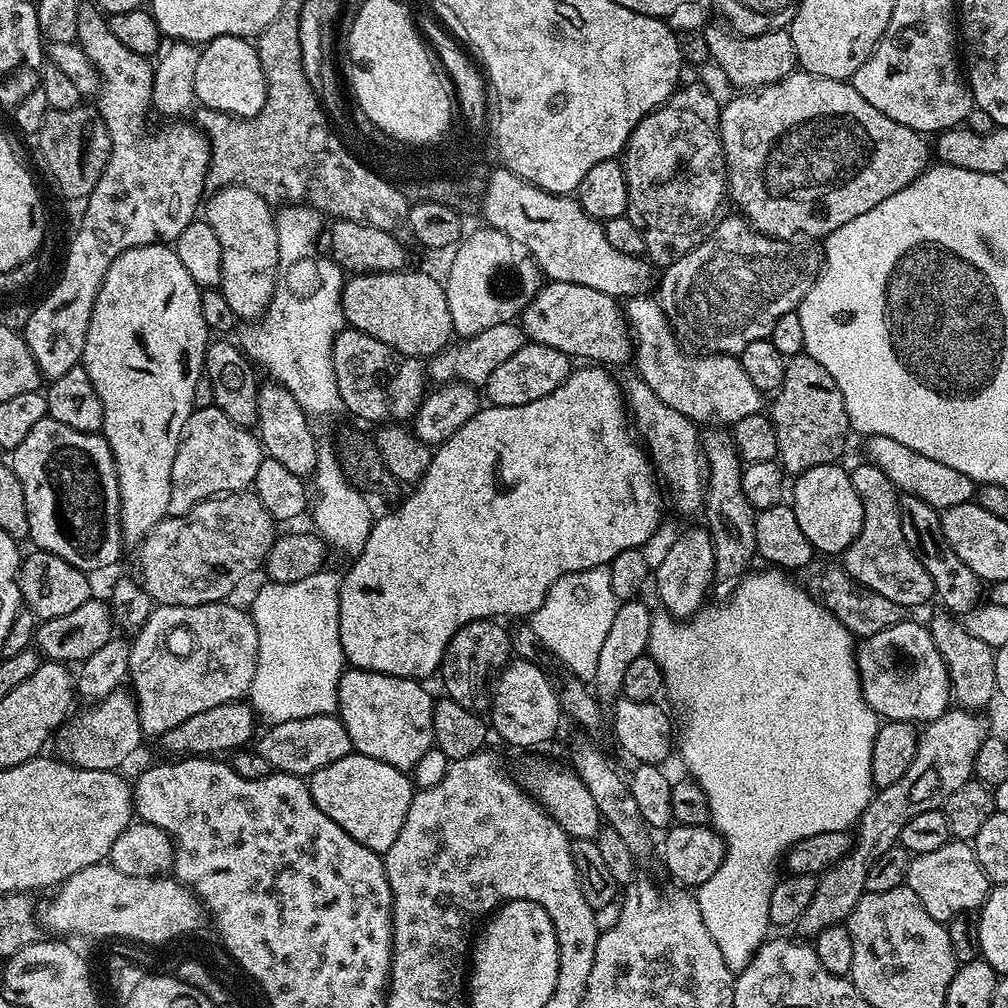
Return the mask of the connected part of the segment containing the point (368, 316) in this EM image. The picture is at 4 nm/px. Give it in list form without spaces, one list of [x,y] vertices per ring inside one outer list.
[[[412,271],[353,275],[345,283],[340,301],[345,321],[362,334],[370,334],[370,338],[378,338],[378,342],[386,342],[407,356],[431,358],[445,351],[448,339],[453,339],[450,306],[439,279]]]

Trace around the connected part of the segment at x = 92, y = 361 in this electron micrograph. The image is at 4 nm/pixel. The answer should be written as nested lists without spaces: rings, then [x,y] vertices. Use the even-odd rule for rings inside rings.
[[[167,244],[138,246],[118,254],[118,258],[114,258],[114,262],[110,264],[110,270],[106,272],[106,278],[102,282],[94,310],[90,316],[90,330],[84,347],[82,367],[86,370],[86,374],[90,374],[90,382],[94,382],[94,388],[98,390],[98,396],[102,398],[104,407],[102,435],[108,441],[116,466],[116,477],[120,490],[120,529],[124,532],[124,543],[128,546],[139,545],[140,541],[150,534],[150,530],[154,530],[154,526],[158,526],[158,522],[162,522],[168,515],[174,454],[178,454],[184,427],[194,410],[192,403],[194,402],[195,384],[199,382],[204,372],[204,349],[210,343],[210,333],[202,318],[201,291],[202,289],[194,282],[194,278],[190,278],[186,266],[182,266],[182,258],[178,258],[175,247]]]

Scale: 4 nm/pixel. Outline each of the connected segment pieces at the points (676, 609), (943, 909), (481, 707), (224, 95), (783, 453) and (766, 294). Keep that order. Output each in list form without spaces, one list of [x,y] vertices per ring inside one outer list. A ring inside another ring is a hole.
[[[707,527],[692,528],[684,532],[668,548],[668,553],[654,568],[654,584],[656,592],[664,603],[663,611],[673,618],[691,618],[705,607],[704,595],[708,587],[714,584],[716,574],[716,555],[712,545],[712,535]]]
[[[949,839],[947,844],[930,850],[930,854],[913,856],[906,886],[918,894],[918,902],[930,914],[930,918],[947,922],[963,912],[976,912],[988,897],[990,883],[979,864],[971,843]]]
[[[495,619],[475,620],[466,626],[462,626],[458,630],[458,634],[454,634],[454,638],[450,638],[450,646],[446,646],[446,654],[444,660],[438,669],[438,676],[444,679],[444,688],[447,699],[458,702],[458,706],[466,706],[466,710],[477,714],[484,714],[491,709],[492,693],[495,689],[497,680],[504,672],[504,668],[510,662],[513,655],[512,638],[509,629],[504,629],[503,623],[497,622]]]
[[[219,36],[203,45],[194,70],[194,94],[204,108],[225,112],[227,116],[257,116],[268,97],[268,83],[255,43],[242,36]]]
[[[807,354],[791,357],[785,363],[784,381],[773,400],[776,401],[770,419],[776,428],[776,454],[785,473],[799,474],[841,459],[850,433],[846,402],[842,390],[838,390],[838,382],[830,378],[822,362]]]
[[[739,214],[725,215],[724,221],[697,248],[663,269],[661,276],[664,277],[660,280],[658,293],[662,310],[667,314],[673,329],[680,334],[685,332],[700,347],[697,349],[708,354],[736,356],[746,350],[750,342],[769,339],[774,322],[778,322],[782,314],[797,311],[801,298],[816,281],[817,253],[815,256],[796,246],[792,242],[775,240],[773,236],[764,236]]]

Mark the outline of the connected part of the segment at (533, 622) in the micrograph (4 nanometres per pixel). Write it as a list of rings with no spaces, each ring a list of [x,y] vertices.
[[[607,566],[578,570],[558,578],[558,582],[550,586],[542,606],[538,606],[538,610],[530,617],[530,627],[534,634],[538,634],[538,638],[542,638],[546,650],[550,650],[550,654],[554,654],[556,659],[568,667],[578,679],[592,682],[595,681],[598,670],[598,654],[602,654],[602,646],[610,634],[610,626],[614,626],[617,607],[618,601],[614,594],[614,586],[610,584],[610,570]]]

